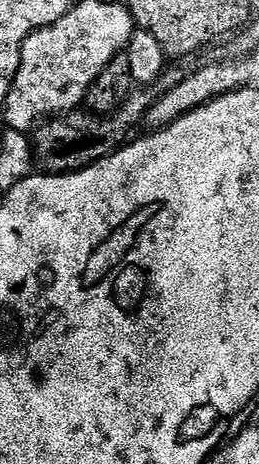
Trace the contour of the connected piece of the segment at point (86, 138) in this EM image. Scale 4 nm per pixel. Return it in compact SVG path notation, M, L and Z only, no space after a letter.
M148 92L130 93L129 98L108 119L91 119L88 112L70 111L38 124L31 133L36 168L45 175L78 173L80 169L85 169L88 165L111 156L116 149L120 149L130 140L129 132L137 124L140 126L144 122L145 115L154 102L154 98L148 97L145 93Z

